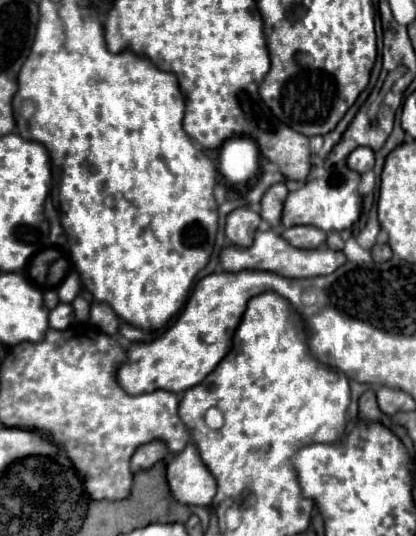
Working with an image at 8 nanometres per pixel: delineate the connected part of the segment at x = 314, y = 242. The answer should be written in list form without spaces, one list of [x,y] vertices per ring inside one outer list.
[[[292,226],[282,230],[282,238],[296,248],[320,248],[326,244],[326,232],[316,226]]]

